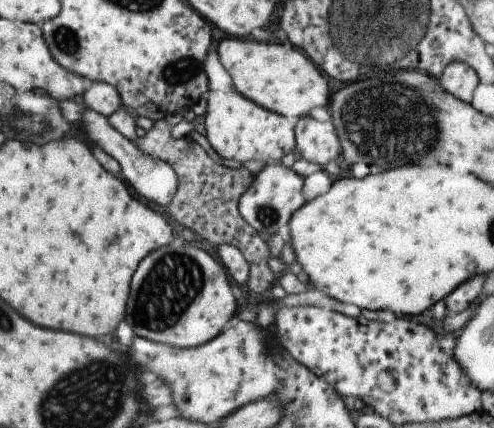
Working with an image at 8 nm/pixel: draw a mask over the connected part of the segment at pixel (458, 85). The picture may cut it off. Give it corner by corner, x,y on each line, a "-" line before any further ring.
453,62
444,67
438,80
444,91
467,104
478,85
477,73
461,62

